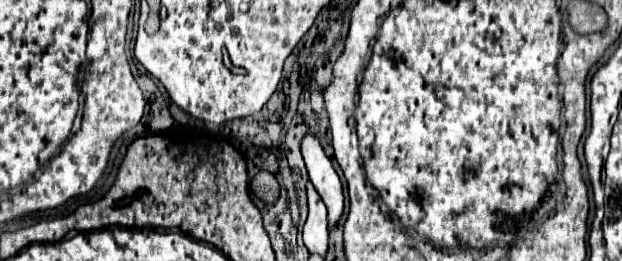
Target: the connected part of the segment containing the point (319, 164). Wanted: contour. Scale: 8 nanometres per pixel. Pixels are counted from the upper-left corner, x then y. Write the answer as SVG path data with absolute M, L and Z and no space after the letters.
M307 135L301 143L301 153L309 171L309 179L329 211L329 229L333 229L343 215L343 189L339 175L317 137Z

